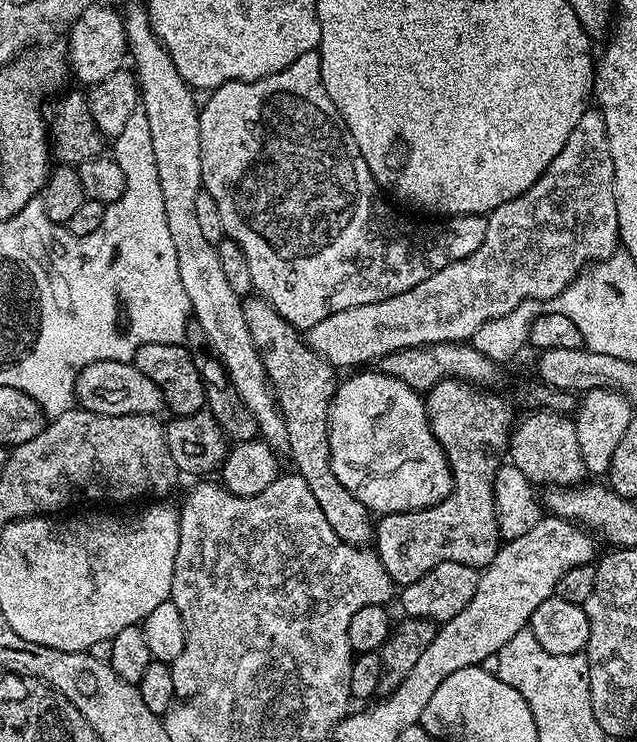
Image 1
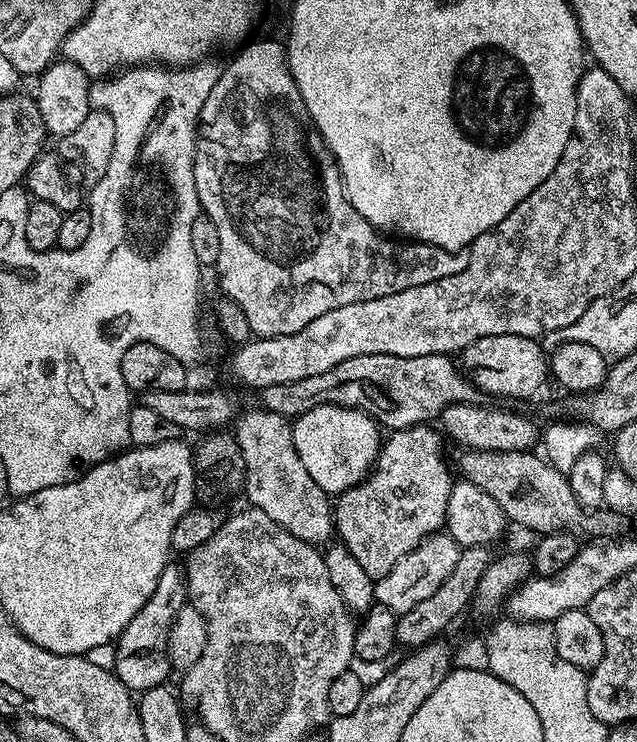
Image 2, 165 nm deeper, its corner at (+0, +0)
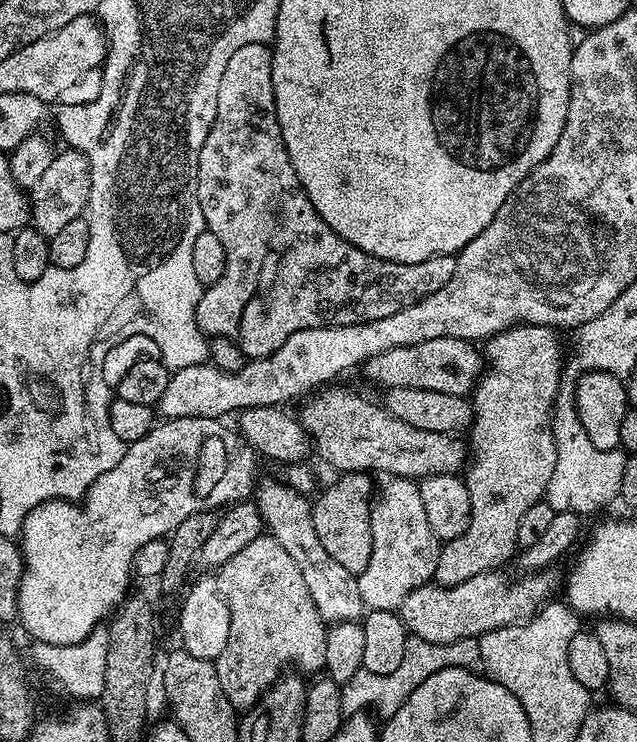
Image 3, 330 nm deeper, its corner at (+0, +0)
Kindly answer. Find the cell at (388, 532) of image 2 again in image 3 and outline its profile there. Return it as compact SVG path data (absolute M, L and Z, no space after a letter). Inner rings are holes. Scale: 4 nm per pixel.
M346 472L335 477L337 480L321 494L315 497L312 506L312 517L314 518L314 528L318 530L318 538L322 546L326 546L326 554L334 558L346 570L359 574L366 570L367 563L371 556L371 510L374 501L374 491L372 492L373 477L366 472Z

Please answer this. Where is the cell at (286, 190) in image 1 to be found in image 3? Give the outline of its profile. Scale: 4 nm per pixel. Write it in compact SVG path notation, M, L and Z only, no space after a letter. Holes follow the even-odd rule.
M251 44L238 46L234 54L230 54L230 62L226 62L226 71L222 73L222 82L218 85L218 114L214 114L214 126L210 126L210 134L206 134L206 142L202 142L202 154L198 154L198 206L202 206L202 214L207 231L218 234L222 247L226 249L226 274L218 278L216 284L207 285L200 293L200 301L196 307L196 324L205 336L229 336L240 347L240 352L248 360L257 360L263 356L274 354L282 342L290 338L290 334L298 334L298 330L311 328L326 328L328 326L350 326L351 324L365 324L380 318L390 318L400 310L406 310L414 302L442 290L450 278L454 278L456 256L435 256L423 260L420 264L399 264L382 258L374 258L358 246L346 242L330 228L314 210L306 190L298 182L298 174L294 174L294 166L290 162L290 154L286 154L286 142L282 142L282 134L278 126L278 114L274 102L274 82L272 81L272 49L268 44Z

